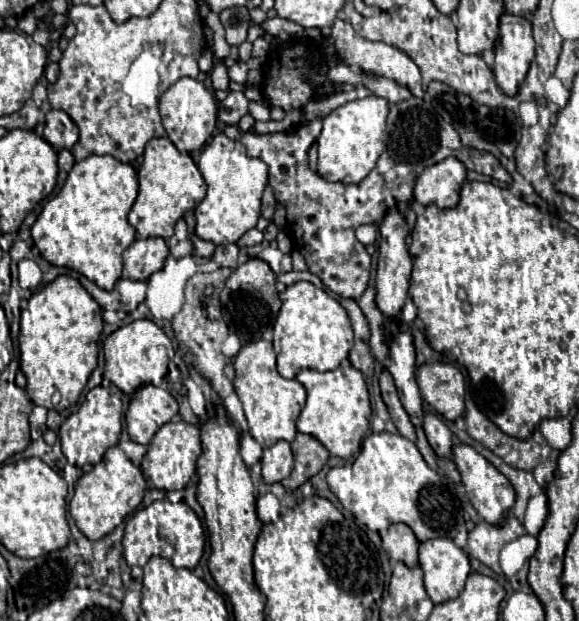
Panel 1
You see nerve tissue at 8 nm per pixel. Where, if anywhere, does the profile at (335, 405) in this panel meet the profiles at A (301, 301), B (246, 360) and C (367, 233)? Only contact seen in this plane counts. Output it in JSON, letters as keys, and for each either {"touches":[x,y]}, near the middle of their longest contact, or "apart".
{"A":{"touches":[321,371]},"B":{"touches":[304,403]},"C":"apart"}

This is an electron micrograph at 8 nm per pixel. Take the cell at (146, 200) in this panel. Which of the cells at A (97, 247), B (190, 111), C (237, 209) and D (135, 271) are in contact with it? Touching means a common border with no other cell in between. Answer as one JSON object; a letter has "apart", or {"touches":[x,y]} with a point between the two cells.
{"A":{"touches":[133,204]},"B":{"touches":[177,147]},"C":{"touches":[203,179]},"D":{"touches":[151,236]}}

